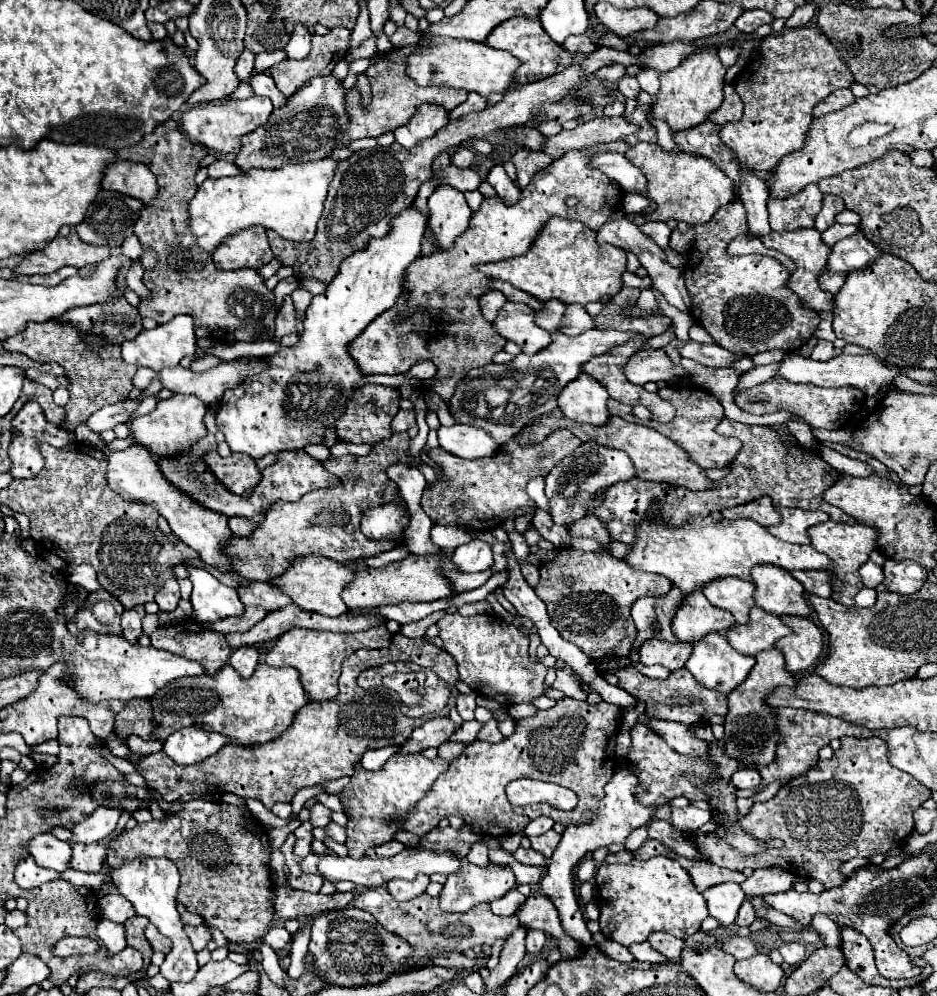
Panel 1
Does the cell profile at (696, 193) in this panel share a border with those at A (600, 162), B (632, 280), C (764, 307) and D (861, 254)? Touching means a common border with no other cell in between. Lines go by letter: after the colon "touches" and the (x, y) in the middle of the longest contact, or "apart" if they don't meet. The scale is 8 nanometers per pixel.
A: touches (639, 169)
B: apart
C: touches (712, 215)
D: apart

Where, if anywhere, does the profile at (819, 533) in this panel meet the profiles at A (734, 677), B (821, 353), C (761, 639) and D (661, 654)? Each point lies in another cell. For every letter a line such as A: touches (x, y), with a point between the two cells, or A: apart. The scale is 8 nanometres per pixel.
A: apart
B: apart
C: apart
D: apart

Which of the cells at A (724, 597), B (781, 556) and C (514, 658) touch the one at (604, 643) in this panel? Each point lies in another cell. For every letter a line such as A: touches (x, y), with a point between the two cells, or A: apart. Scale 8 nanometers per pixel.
A: apart
B: touches (647, 572)
C: apart

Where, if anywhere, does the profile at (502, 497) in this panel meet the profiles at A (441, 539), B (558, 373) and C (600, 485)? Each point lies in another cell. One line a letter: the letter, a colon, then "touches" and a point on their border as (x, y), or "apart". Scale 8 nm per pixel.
A: touches (445, 524)
B: touches (508, 441)
C: touches (563, 458)

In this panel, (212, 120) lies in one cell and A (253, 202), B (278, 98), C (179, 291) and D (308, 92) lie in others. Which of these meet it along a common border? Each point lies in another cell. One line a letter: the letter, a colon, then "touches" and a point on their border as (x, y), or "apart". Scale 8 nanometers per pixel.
A: apart
B: touches (267, 97)
C: touches (192, 140)
D: touches (254, 130)

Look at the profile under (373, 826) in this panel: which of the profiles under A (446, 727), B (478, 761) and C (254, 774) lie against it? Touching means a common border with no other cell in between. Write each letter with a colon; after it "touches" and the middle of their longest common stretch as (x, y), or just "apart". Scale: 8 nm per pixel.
A: touches (409, 753)
B: touches (423, 796)
C: touches (354, 767)

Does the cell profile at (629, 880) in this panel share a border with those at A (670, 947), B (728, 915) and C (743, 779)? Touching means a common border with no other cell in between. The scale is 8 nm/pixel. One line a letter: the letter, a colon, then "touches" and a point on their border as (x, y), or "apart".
A: touches (665, 932)
B: touches (705, 903)
C: apart

